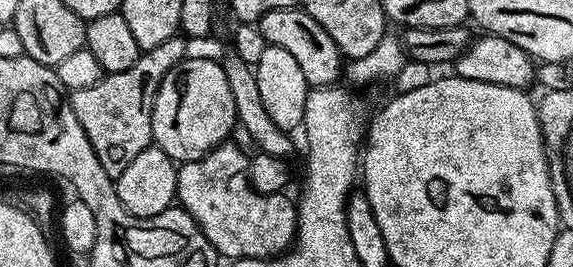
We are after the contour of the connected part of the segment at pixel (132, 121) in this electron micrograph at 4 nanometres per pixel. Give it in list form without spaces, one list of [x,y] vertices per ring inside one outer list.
[[[182,36],[171,37],[161,47],[146,50],[133,67],[124,73],[108,73],[93,87],[70,90],[69,98],[73,111],[93,143],[97,159],[101,159],[103,172],[117,178],[141,151],[152,144],[151,124],[153,123],[153,103],[161,81],[178,61],[188,56],[188,42]]]

